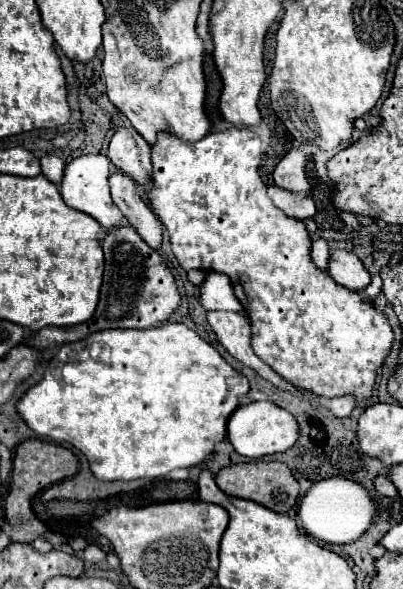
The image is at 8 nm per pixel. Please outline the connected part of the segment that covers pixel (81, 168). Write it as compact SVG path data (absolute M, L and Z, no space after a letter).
M81 155L81 157L73 159L71 163L67 163L65 177L63 177L63 183L61 183L59 191L61 191L61 195L63 195L63 199L69 207L91 215L105 229L127 227L125 217L121 215L121 211L117 209L117 205L111 199L107 177L109 177L109 159L105 155Z

